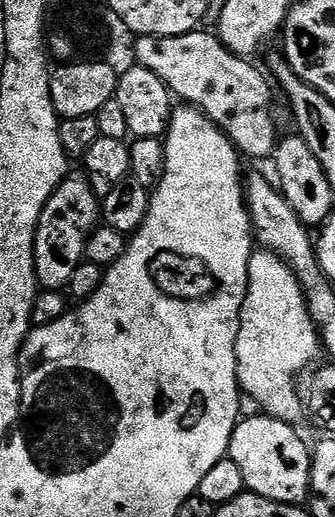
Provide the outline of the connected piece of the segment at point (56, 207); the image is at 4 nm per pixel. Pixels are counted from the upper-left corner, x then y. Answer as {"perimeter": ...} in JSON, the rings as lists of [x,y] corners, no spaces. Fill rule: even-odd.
{"perimeter":[[[68,173],[53,196],[49,196],[35,229],[35,275],[45,290],[70,287],[73,272],[77,272],[87,253],[85,231],[94,230],[101,222],[101,199],[93,192],[86,173],[78,173]]]}

